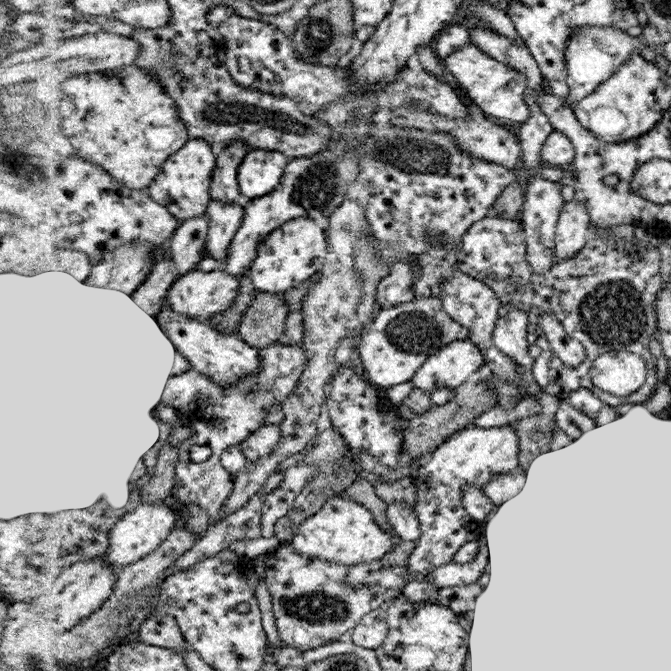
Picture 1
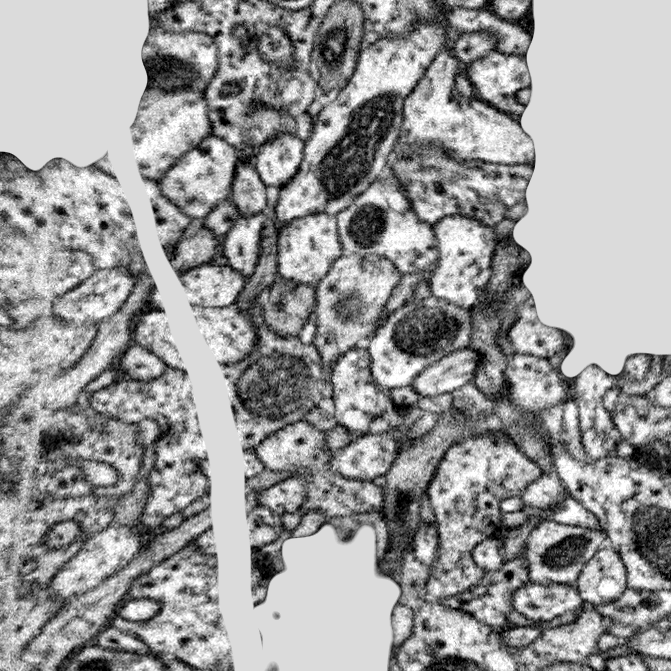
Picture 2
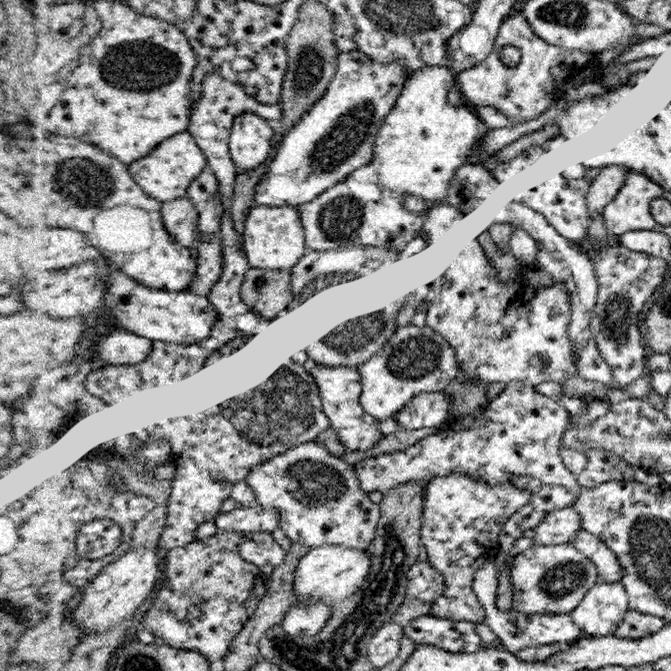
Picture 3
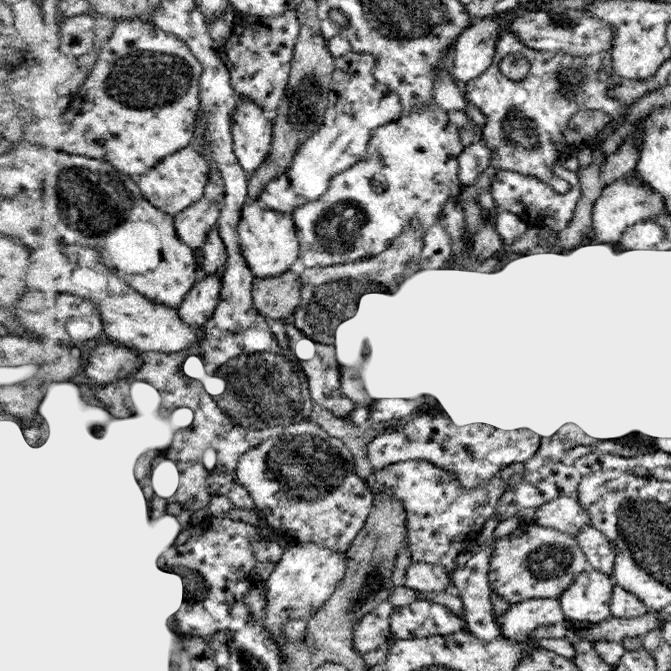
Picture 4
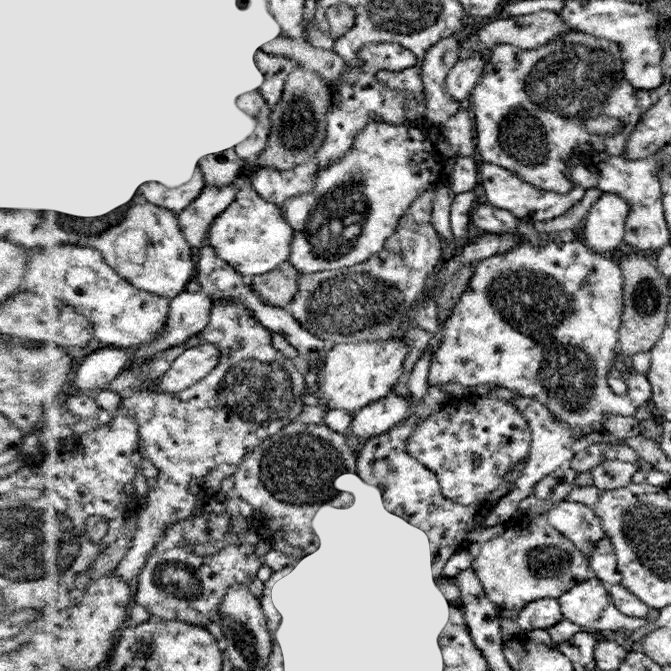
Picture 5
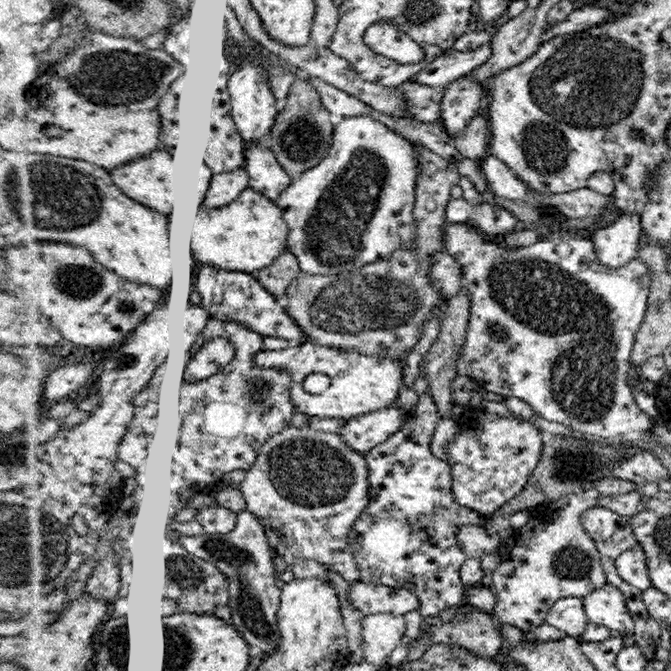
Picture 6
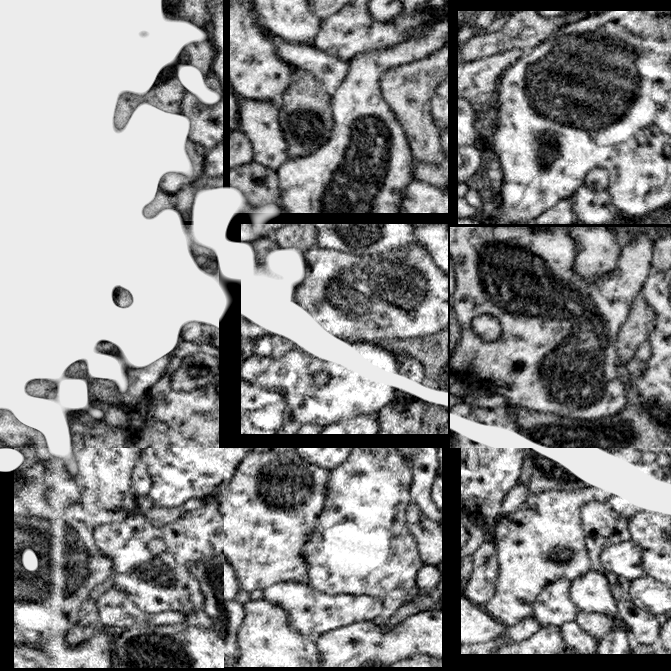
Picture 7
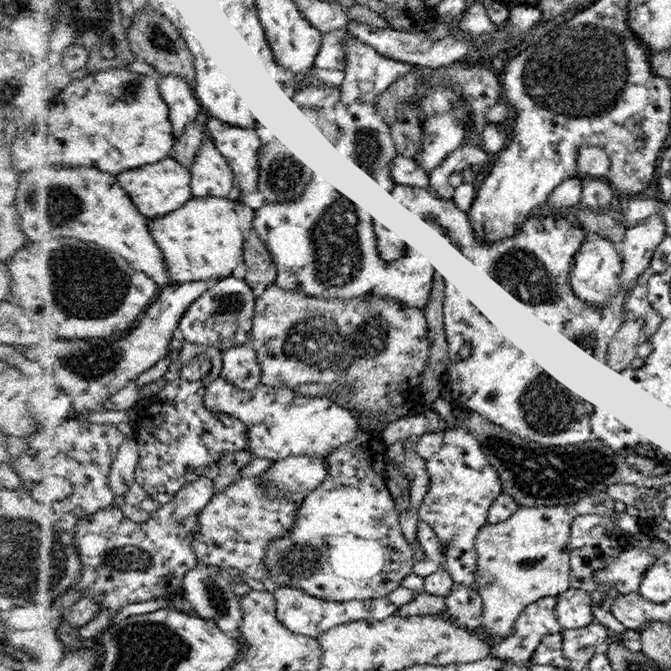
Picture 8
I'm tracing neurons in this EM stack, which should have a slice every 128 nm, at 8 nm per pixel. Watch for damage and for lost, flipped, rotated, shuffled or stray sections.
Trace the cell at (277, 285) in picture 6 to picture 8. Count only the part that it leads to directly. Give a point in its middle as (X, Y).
(262, 267)

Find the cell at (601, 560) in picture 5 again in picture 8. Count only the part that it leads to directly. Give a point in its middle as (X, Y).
(626, 575)

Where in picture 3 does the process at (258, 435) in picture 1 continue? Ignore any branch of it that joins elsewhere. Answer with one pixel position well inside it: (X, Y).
(321, 502)

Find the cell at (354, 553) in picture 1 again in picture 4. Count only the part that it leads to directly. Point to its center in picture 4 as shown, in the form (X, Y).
(307, 578)

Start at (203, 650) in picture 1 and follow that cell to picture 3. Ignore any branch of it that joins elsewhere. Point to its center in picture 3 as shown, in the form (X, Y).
(209, 590)

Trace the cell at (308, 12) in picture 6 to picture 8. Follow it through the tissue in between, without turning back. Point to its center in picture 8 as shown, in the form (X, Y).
(297, 44)

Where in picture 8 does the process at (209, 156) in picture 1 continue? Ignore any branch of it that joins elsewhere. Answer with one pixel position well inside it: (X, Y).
(160, 189)

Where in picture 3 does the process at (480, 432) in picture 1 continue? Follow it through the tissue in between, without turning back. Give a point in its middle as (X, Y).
(464, 517)

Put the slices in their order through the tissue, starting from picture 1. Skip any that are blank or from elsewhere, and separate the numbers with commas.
1, 2, 3, 4, 5, 6, 7, 8

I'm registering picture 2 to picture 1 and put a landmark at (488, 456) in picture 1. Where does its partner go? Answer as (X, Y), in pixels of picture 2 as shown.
(501, 453)

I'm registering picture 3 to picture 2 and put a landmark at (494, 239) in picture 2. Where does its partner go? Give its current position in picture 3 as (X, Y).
(478, 255)

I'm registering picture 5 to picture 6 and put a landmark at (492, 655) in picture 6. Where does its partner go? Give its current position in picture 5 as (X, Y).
(470, 653)

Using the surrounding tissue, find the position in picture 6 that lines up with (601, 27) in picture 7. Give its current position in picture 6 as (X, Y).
(603, 30)

